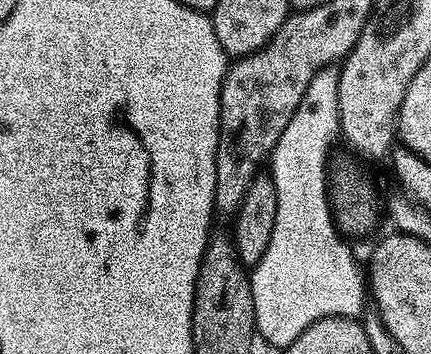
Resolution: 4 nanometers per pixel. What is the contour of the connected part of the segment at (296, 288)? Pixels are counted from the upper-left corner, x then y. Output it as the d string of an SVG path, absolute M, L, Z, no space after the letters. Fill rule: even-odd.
M327 65L317 71L317 75L313 75L313 83L309 83L305 91L305 99L301 99L297 111L293 111L289 127L285 127L269 158L269 172L277 187L277 223L273 223L273 240L279 241L279 253L287 253L287 333L295 333L295 325L308 325L322 317L355 319L364 312L365 273L355 262L350 247L346 245L348 242L337 232L329 204L327 151L331 140L340 136L338 90L339 69L335 65Z

